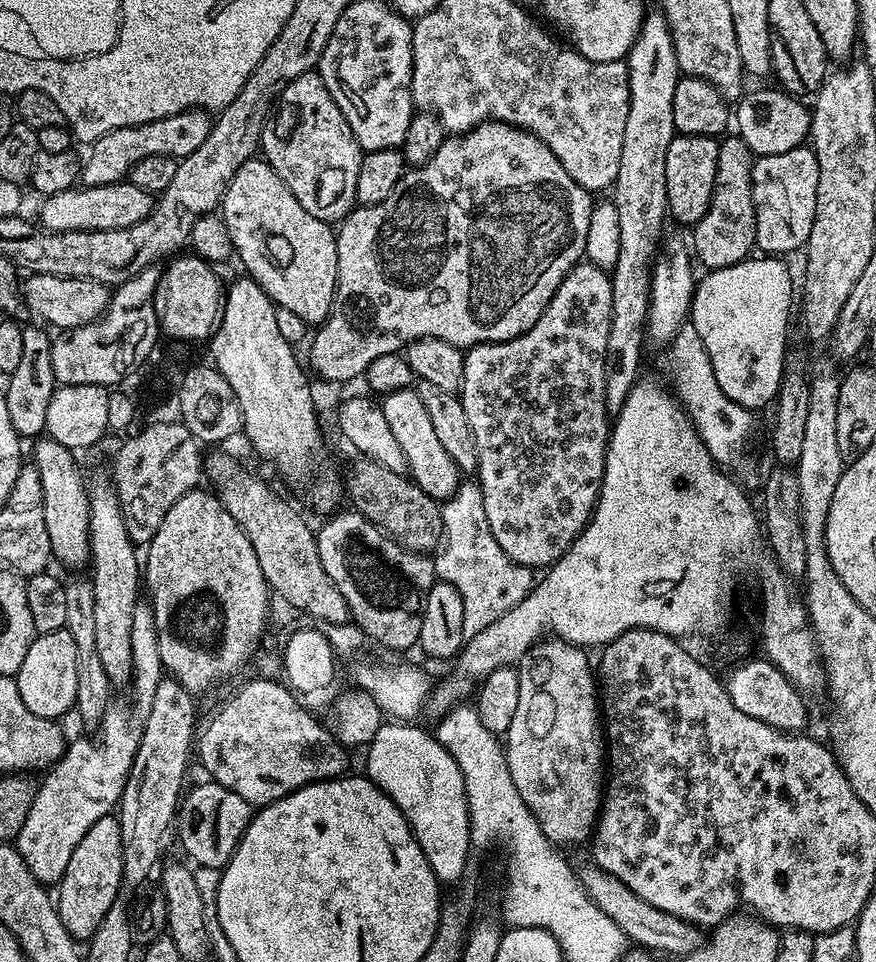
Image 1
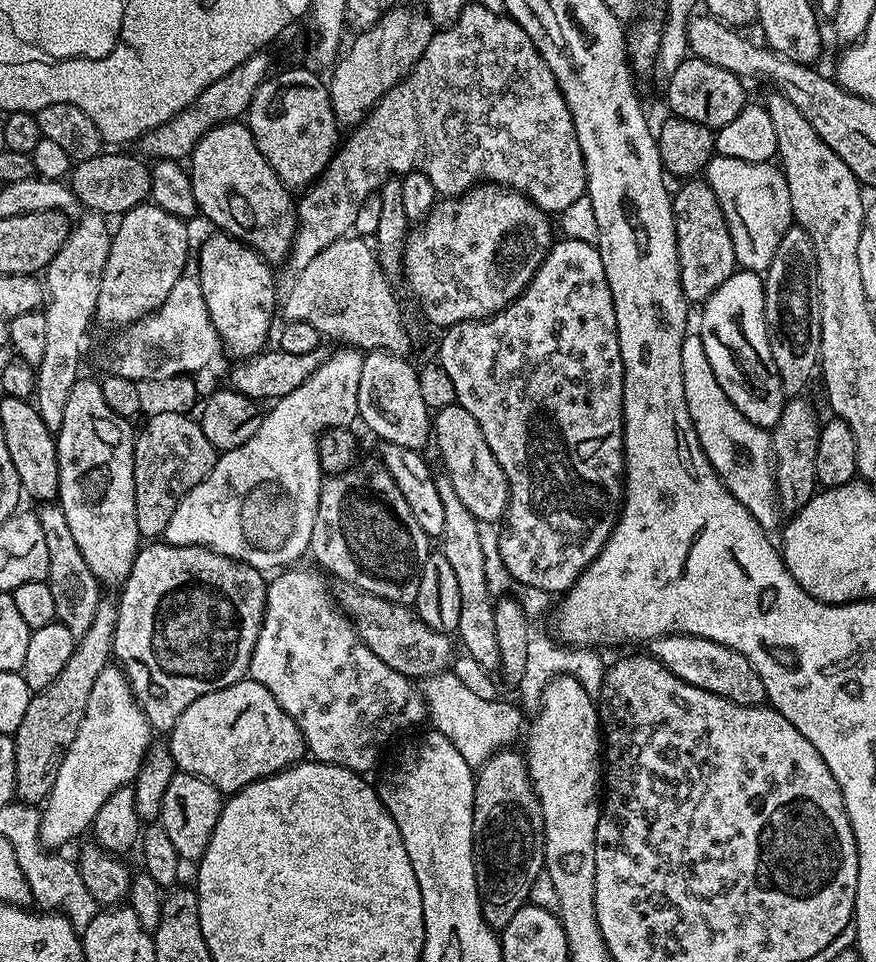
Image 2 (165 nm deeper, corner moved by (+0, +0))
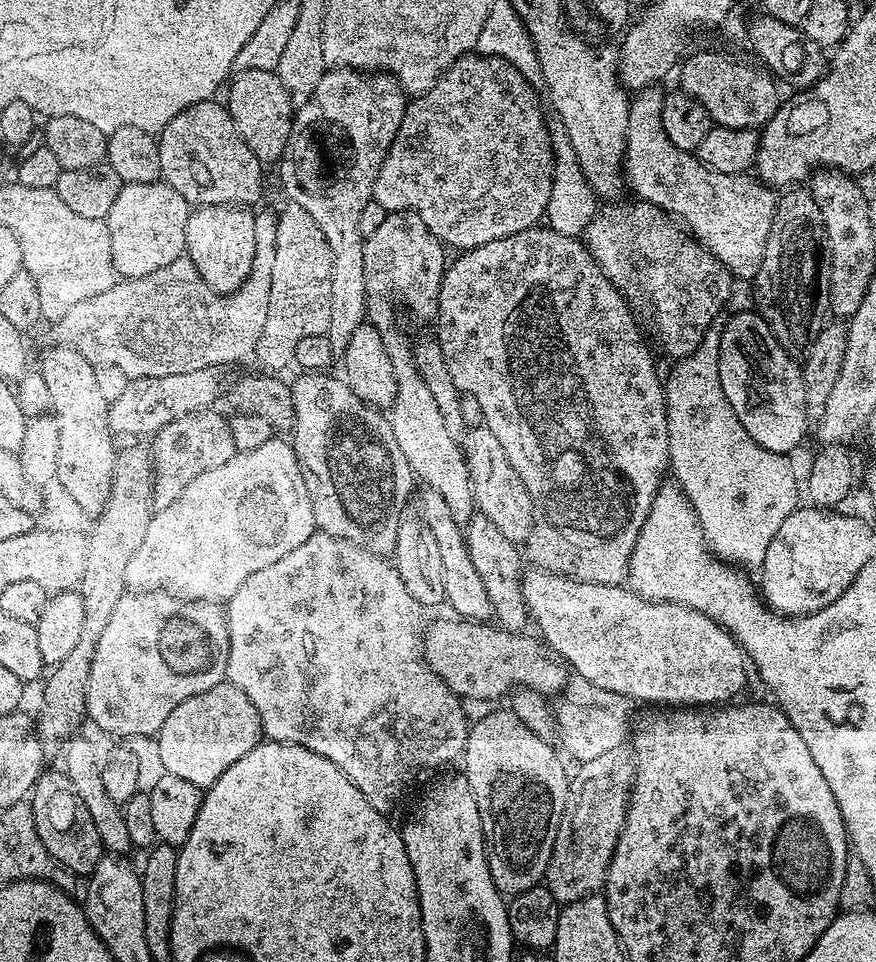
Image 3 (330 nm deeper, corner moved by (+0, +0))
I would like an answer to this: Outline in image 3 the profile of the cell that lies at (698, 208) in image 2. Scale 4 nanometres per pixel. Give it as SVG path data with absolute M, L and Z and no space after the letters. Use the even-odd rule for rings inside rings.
M618 202L605 203L582 240L617 291L633 305L648 311L661 350L672 362L679 362L698 350L708 327L721 319L720 311L732 296L734 277L714 253L681 231L660 208L635 203L626 208Z

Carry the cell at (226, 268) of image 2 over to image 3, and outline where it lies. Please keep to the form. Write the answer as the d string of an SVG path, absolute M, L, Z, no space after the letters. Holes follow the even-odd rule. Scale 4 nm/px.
M231 204L197 207L189 215L184 251L201 275L201 282L220 297L230 298L248 283L256 253L254 222L255 215L247 207Z

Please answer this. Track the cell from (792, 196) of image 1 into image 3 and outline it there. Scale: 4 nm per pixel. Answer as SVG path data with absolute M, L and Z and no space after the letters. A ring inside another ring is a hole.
M660 86L644 88L635 93L628 105L622 165L627 187L633 188L643 203L660 208L679 221L699 243L716 255L718 262L737 281L751 281L766 250L766 234L770 232L777 193L751 175L715 172L693 153L678 150L678 146L666 138L666 130L662 130L662 102L666 95L662 89Z

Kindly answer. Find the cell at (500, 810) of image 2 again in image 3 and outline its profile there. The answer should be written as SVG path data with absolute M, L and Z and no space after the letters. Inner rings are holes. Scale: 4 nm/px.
M511 710L488 712L468 729L462 775L470 782L474 802L478 802L490 878L508 898L537 887L545 879L554 850L570 772L560 761L561 753L552 747L518 722Z

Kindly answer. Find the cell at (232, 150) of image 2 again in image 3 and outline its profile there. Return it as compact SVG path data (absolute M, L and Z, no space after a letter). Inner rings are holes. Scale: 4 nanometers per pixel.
M215 99L203 100L182 110L158 134L163 183L178 190L189 206L253 206L264 196L265 165L242 142L227 107L216 103Z

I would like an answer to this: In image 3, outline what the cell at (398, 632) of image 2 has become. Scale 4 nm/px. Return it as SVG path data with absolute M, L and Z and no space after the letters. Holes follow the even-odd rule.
M451 619L440 620L425 631L424 661L461 701L496 700L516 689L556 698L568 685L568 665L535 635L505 632L484 622Z

